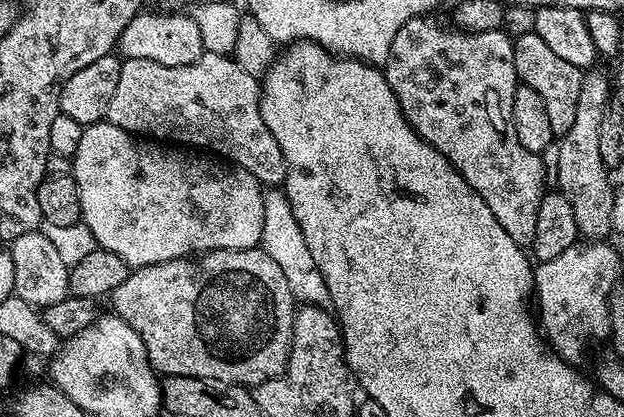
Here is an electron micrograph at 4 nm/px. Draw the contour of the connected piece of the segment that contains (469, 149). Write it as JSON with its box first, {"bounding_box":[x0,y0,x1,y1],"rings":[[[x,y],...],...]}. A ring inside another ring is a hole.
{"bounding_box":[384,17,548,249],"rings":[[[434,17],[408,21],[408,25],[404,25],[404,29],[400,29],[400,33],[396,33],[396,38],[390,46],[390,56],[384,65],[386,80],[388,85],[392,85],[392,93],[396,93],[396,101],[400,105],[402,116],[409,121],[414,132],[424,141],[428,141],[428,145],[432,145],[440,153],[444,153],[444,157],[448,157],[450,164],[462,174],[464,181],[468,181],[468,185],[472,185],[472,189],[476,189],[476,193],[480,193],[480,197],[484,197],[484,205],[488,205],[488,209],[492,209],[492,217],[496,217],[496,221],[500,221],[504,233],[508,233],[508,237],[512,237],[512,241],[516,241],[516,245],[520,245],[523,249],[529,248],[536,237],[536,213],[540,210],[540,201],[548,190],[548,184],[546,184],[546,167],[542,164],[543,156],[524,149],[524,145],[520,145],[519,139],[516,138],[516,125],[512,125],[512,97],[520,85],[514,64],[514,39],[502,29],[468,33],[447,27],[441,27]]]}

